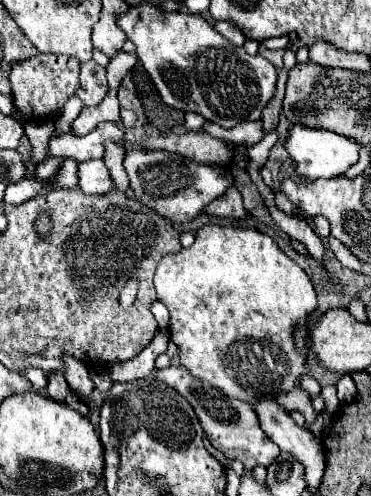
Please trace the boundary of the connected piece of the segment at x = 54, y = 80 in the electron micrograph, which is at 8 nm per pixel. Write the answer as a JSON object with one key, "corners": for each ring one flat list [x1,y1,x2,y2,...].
{"corners":[[36,54,30,60,14,62,10,70,10,90,14,98,14,106,22,118,22,122,44,122,62,114,64,102,76,94,78,84,78,60,68,56,52,56,52,54]]}

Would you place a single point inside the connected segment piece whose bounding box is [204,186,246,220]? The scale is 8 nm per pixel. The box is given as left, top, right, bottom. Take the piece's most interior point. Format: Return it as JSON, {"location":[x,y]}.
{"location":[230,205]}

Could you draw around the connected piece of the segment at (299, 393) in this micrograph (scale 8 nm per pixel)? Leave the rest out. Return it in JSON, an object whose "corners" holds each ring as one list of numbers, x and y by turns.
{"corners":[[296,388,288,394,280,394,278,400,276,400,286,412,292,412,293,410,300,411,305,416,305,423,311,424,316,420,317,413,311,405,311,398,306,394,306,390,302,388]]}

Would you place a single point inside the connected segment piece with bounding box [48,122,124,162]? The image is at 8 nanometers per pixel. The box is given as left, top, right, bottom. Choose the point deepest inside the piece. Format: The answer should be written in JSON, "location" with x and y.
{"location":[93,145]}

